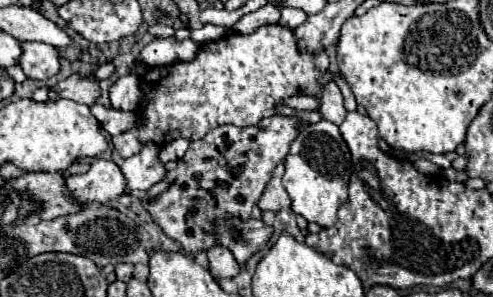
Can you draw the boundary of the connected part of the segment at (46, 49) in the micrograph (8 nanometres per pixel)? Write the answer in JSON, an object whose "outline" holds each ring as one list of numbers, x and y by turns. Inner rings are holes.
{"outline":[[22,42,22,54,18,58,18,66,24,70,28,78,48,80,60,68,60,58,54,46,44,42]]}

